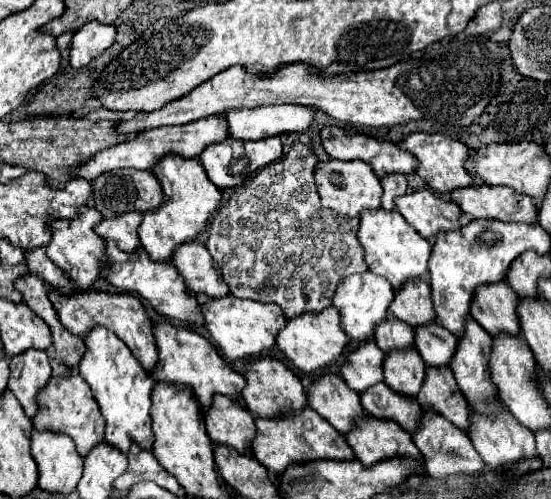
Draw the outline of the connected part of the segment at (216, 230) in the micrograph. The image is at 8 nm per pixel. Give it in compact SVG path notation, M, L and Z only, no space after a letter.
M295 142L283 158L267 164L243 186L235 188L227 204L217 208L207 222L207 250L215 258L221 276L229 286L229 292L237 298L273 302L281 306L287 318L299 316L303 312L321 312L323 308L329 308L337 282L355 272L367 270L367 264L363 260L363 248L357 240L359 220L339 216L331 210L323 210L313 180L315 164L317 156L313 154L311 146Z

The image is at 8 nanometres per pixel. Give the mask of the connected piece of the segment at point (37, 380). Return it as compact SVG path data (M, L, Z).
M27 350L19 356L19 360L23 362L21 376L19 378L11 376L7 388L15 394L25 414L33 418L37 414L37 400L35 400L37 392L47 384L51 376L51 366L47 352L43 350Z

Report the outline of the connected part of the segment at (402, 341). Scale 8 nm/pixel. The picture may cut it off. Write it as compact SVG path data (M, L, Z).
M387 318L383 324L379 324L379 328L375 328L375 342L383 352L389 352L393 348L413 348L413 328L401 320Z

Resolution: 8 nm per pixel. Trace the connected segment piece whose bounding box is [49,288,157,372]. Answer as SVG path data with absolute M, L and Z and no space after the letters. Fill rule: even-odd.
M49 288L49 300L55 306L61 324L71 334L85 336L85 332L89 332L91 326L101 324L127 344L127 348L135 354L135 358L143 364L143 368L147 372L151 372L153 366L157 364L157 346L153 340L153 324L137 296L109 294L109 292L99 292L99 290L77 290L73 294L61 294L55 288Z

